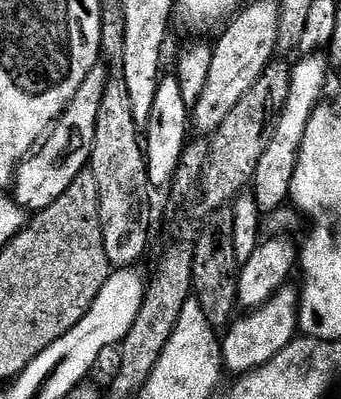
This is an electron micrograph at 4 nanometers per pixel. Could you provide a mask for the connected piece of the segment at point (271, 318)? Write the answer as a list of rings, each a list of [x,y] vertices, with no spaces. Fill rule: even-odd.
[[[285,285],[270,300],[261,307],[255,307],[245,312],[246,316],[235,318],[225,328],[220,339],[222,362],[227,372],[234,371],[235,376],[246,375],[263,367],[280,349],[284,349],[299,334],[298,304],[300,291],[297,286]],[[226,334],[226,335],[225,335]]]

